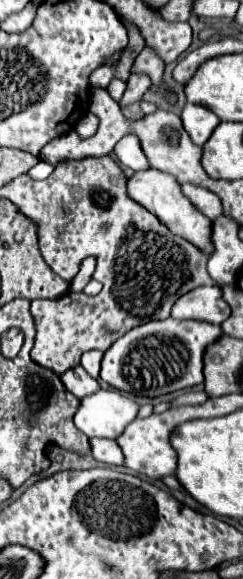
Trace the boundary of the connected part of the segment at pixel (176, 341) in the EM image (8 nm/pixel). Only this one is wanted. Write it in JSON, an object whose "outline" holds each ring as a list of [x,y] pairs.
{"outline":[[[157,320],[145,322],[125,336],[121,336],[103,356],[101,380],[117,390],[133,392],[139,396],[163,396],[175,390],[191,388],[201,384],[203,378],[203,356],[211,342],[219,340],[221,326],[195,320]]]}

